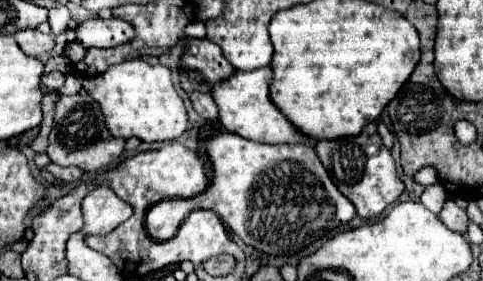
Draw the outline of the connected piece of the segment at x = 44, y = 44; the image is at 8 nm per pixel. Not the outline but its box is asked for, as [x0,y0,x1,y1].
[16,29,54,55]

